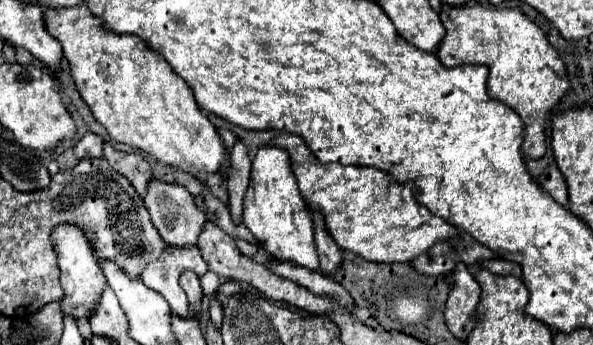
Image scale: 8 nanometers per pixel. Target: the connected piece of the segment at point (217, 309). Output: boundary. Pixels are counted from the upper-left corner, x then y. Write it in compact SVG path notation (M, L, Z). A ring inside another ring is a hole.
M213 292L211 298L209 298L209 316L211 316L213 324L219 328L219 326L221 326L223 312L221 312L221 304L219 304L219 300L215 300L215 292Z

